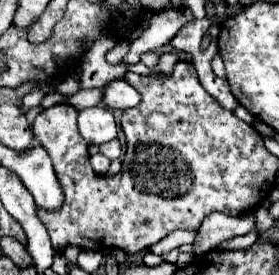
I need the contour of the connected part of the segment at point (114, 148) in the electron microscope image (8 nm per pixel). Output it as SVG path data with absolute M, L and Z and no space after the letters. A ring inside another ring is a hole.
M110 140L110 142L102 144L102 146L100 146L100 152L102 152L104 156L108 156L110 160L118 158L118 156L120 156L122 152L120 140Z

